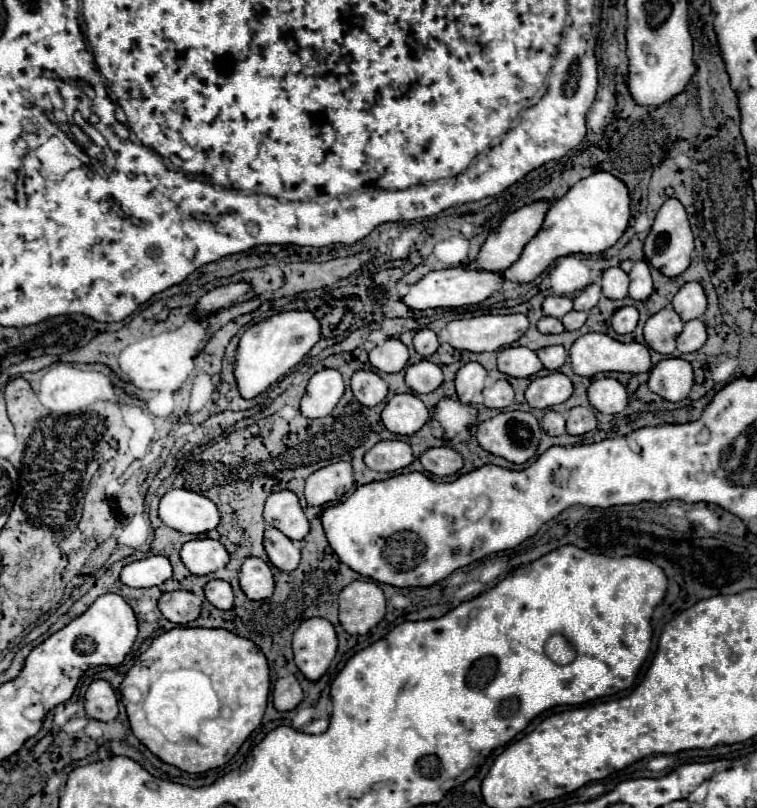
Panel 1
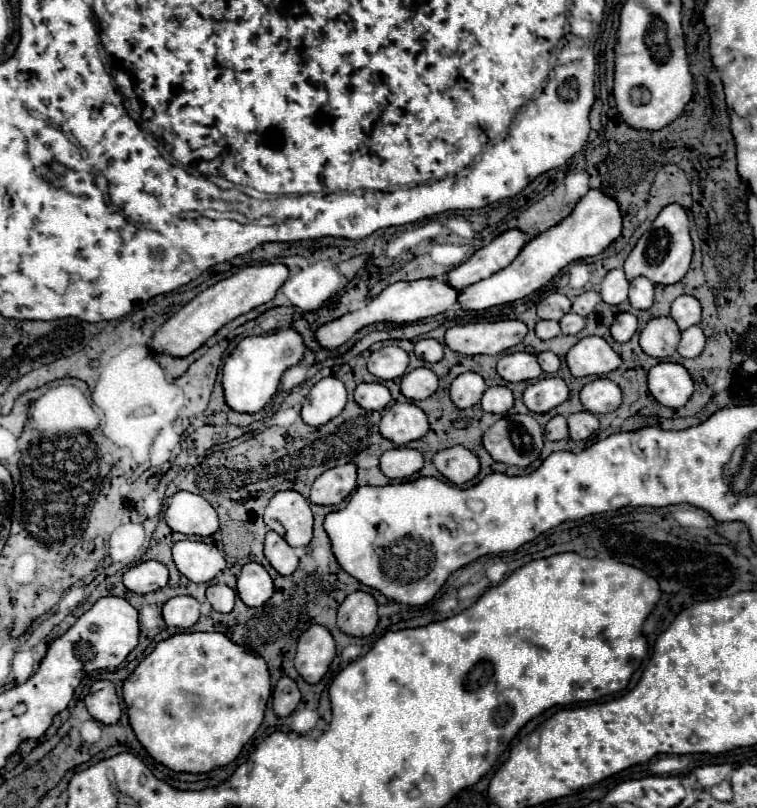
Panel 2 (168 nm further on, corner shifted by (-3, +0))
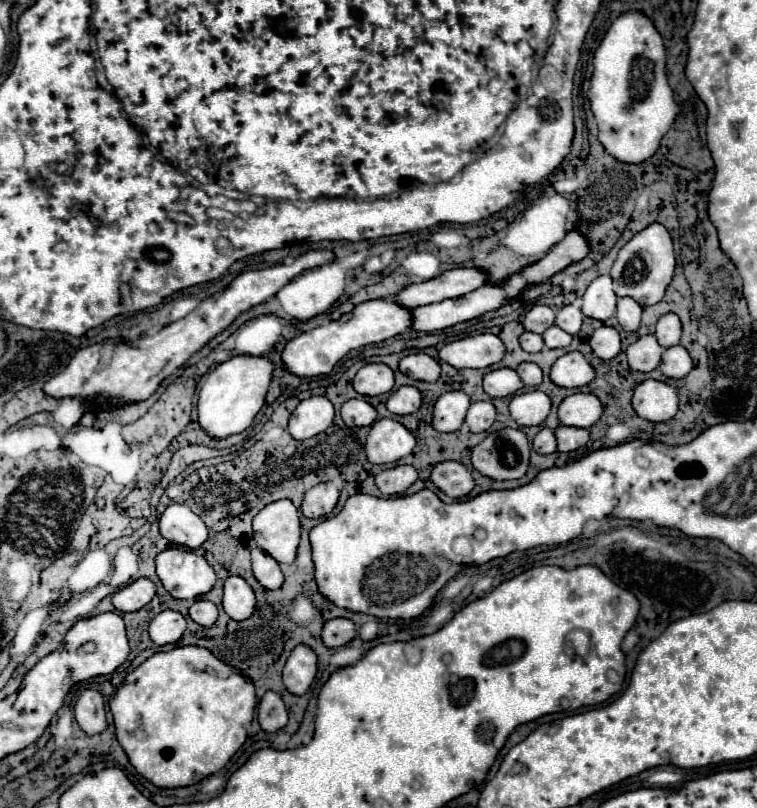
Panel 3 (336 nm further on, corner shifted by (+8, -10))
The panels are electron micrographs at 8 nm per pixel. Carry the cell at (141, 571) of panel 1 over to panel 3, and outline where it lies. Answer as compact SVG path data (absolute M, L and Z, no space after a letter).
M138 579L132 585L116 591L112 595L112 603L120 613L134 613L140 611L144 605L148 605L154 595L156 585L150 579Z

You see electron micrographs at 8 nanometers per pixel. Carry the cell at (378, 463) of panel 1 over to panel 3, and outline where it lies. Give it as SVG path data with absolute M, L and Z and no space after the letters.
M398 465L378 473L376 485L382 491L382 495L394 497L394 495L402 495L416 479L418 479L418 471L412 465Z

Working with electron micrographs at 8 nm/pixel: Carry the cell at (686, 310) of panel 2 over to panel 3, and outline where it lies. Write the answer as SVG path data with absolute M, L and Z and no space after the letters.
M668 313L668 315L662 315L658 319L658 325L656 325L656 339L658 343L668 349L668 347L674 347L680 343L680 333L682 333L682 323L680 319L674 315L674 313Z

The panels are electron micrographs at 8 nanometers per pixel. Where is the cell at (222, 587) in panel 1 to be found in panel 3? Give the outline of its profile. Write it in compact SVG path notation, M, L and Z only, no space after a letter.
M196 601L190 607L190 617L194 623L198 623L202 627L212 627L212 623L216 623L216 619L218 619L218 609L212 601Z

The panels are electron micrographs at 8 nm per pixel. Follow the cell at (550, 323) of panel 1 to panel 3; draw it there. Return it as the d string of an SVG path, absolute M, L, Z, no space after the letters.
M524 331L524 333L520 335L520 345L522 345L522 349L528 351L528 353L538 353L538 351L544 349L544 339L542 339L542 335Z

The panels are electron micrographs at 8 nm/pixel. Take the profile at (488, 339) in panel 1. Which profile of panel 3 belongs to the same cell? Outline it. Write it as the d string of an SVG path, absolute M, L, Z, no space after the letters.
M474 335L452 341L442 347L440 359L452 367L484 369L498 363L504 355L504 343L496 335Z

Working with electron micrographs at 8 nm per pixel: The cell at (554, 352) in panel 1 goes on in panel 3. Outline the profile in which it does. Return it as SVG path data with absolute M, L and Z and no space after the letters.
M520 363L516 367L516 373L520 375L520 379L526 387L538 387L542 383L542 371L536 363Z

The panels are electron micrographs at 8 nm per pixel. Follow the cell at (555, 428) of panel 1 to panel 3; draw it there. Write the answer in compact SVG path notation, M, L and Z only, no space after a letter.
M542 427L534 441L532 441L532 449L540 455L548 455L548 453L554 453L556 451L556 437L554 437L554 431L548 429L548 427Z

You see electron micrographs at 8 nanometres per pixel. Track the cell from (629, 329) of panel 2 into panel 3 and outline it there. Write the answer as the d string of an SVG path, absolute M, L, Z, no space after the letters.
M600 327L590 335L590 347L596 357L608 361L620 353L620 335L612 327Z

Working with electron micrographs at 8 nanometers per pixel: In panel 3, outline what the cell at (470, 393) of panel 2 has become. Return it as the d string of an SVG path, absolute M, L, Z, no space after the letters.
M462 391L444 393L432 411L432 427L440 433L458 431L464 423L466 411L470 407L470 397Z

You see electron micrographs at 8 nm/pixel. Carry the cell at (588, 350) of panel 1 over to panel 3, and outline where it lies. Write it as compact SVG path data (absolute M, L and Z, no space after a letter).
M572 351L566 353L564 357L560 357L550 371L550 379L558 385L558 387L582 387L588 385L594 379L594 369L592 365L586 361L586 357L580 351Z

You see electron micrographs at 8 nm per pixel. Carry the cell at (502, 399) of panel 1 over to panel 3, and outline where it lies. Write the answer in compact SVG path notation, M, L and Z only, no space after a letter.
M490 401L472 403L468 413L466 413L466 423L468 423L472 433L488 431L494 421L496 421L496 409L494 409L494 405Z

